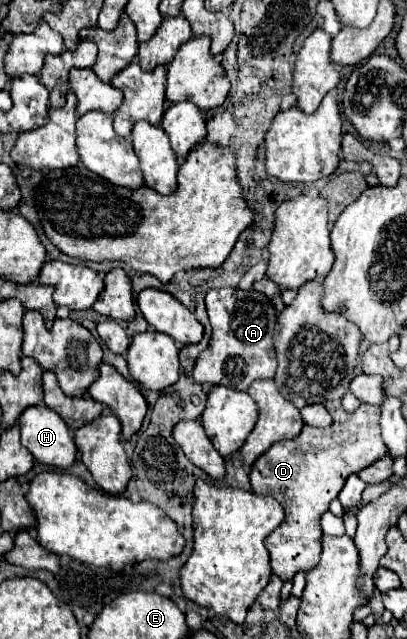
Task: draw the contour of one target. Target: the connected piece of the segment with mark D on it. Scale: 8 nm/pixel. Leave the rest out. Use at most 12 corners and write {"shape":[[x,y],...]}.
{"shape":[[326,403],[250,471],[284,521],[266,537],[272,573],[320,561],[320,517],[348,475],[388,453],[380,411]]}

